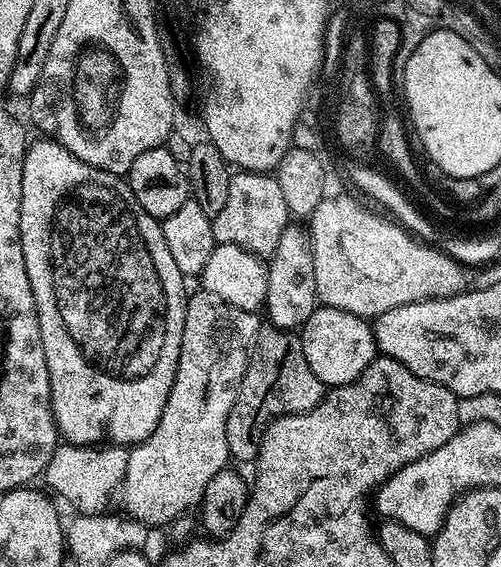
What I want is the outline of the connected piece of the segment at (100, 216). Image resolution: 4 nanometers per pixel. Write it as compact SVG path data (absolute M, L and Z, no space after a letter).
M55 139L40 140L44 141L33 140L24 154L20 242L22 255L26 259L26 275L30 279L30 287L36 300L36 314L40 320L40 334L50 375L52 413L56 417L56 428L62 434L63 440L73 445L95 445L103 442L107 438L104 437L107 433L117 445L138 445L152 434L154 427L158 427L158 419L162 419L170 387L174 387L184 326L186 278L178 271L178 263L174 263L174 258L170 256L170 247L166 247L166 239L162 235L161 222L148 214L142 203L138 203L134 191L123 176L107 173L98 167L90 167L90 163L82 163L82 159L66 151L66 147L62 147Z

